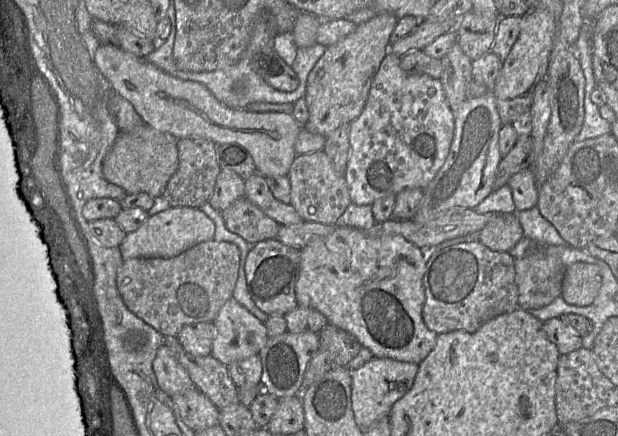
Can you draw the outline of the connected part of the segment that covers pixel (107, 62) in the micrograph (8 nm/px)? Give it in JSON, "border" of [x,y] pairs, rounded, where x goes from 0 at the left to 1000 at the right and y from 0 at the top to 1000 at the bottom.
{"border":[[[162,101],[154,122],[154,144],[178,190],[183,211],[215,241],[233,284],[256,300],[275,305],[286,319],[322,314],[338,319],[348,330],[387,330],[408,358],[416,397],[430,408],[464,404],[469,381],[481,358],[477,326],[489,291],[472,261],[455,255],[409,257],[400,250],[371,248],[351,229],[327,190],[275,172],[243,144],[236,131],[228,133],[202,119],[189,103]]]}

